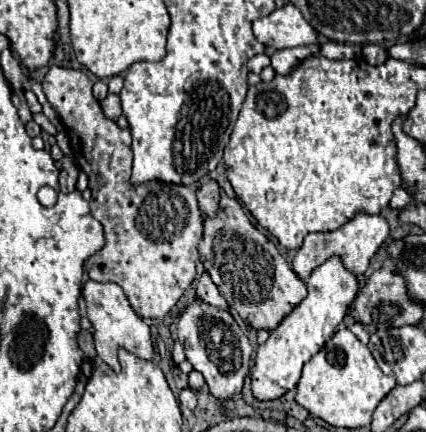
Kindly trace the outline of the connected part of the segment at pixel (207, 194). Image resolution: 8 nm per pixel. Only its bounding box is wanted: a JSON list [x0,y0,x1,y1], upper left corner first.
[197,180,221,216]

